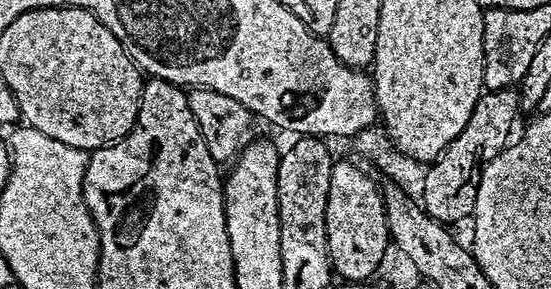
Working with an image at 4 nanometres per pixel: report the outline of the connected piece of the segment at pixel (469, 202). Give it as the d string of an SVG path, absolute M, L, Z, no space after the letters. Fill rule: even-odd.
M517 88L483 92L472 115L468 115L464 131L460 131L460 135L456 135L456 139L444 147L436 160L426 165L424 195L420 200L426 214L447 227L453 226L453 221L462 221L465 217L467 220L473 214L480 175L489 161L496 159L496 155L500 155L511 144L510 132L514 129L518 113L520 114L520 98Z

